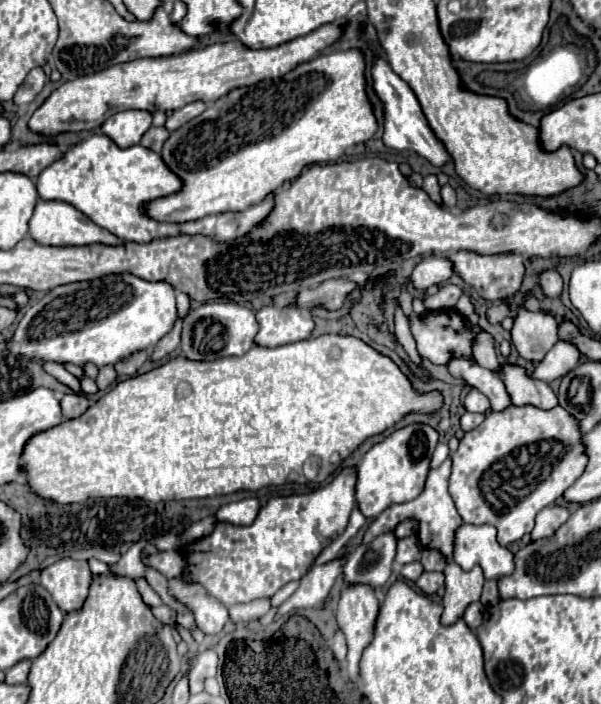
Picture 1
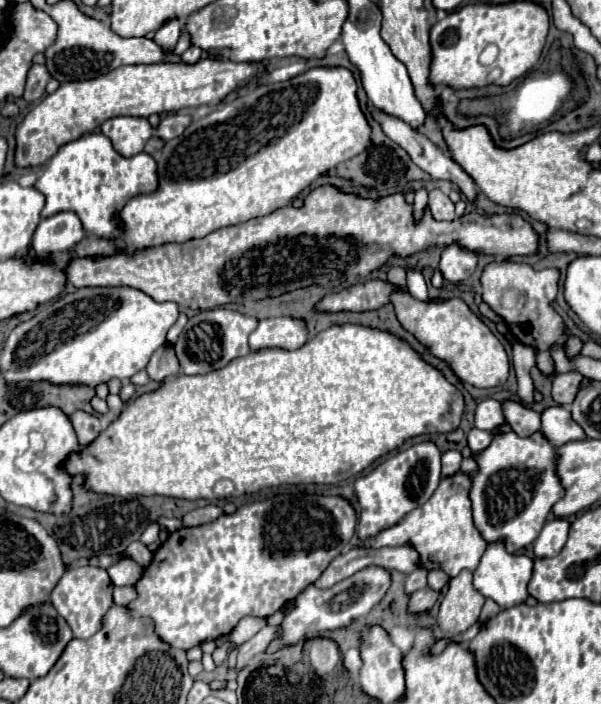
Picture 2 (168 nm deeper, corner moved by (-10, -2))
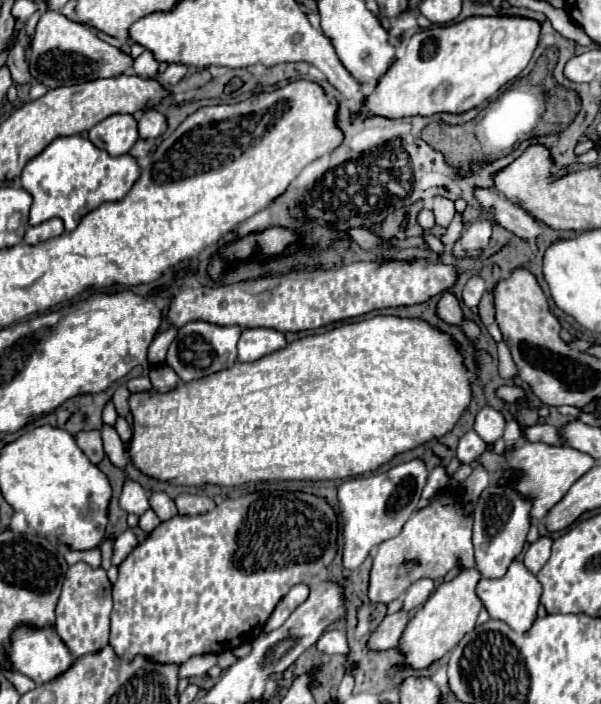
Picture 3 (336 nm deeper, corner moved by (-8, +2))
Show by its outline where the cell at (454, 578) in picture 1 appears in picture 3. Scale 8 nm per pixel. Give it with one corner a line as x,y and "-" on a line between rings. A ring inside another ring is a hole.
464,569
456,579
442,583
430,597
428,601
414,613
410,623
400,635
398,643
398,653
402,655
404,667
424,671
428,669
434,661
442,659
450,649
458,645
458,641
470,633
476,625
476,617
482,611
482,601
476,595
476,585
480,581
480,573
472,569

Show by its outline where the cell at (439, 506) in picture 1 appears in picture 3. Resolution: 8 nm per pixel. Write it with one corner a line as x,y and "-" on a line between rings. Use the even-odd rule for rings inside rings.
438,495
428,507
412,515
396,537
378,545
378,553
374,555
370,569
368,599
378,605
388,605
404,596
414,581
422,577
444,577
458,561
464,569
474,567
472,515
466,511
458,495
452,495
450,501
444,495

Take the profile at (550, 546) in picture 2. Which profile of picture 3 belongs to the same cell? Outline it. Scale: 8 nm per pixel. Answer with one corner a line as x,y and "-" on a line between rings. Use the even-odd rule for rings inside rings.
540,537
536,543
532,543
524,555
524,565
530,573
538,573
544,563
548,561
550,557
550,547
552,547
552,541
548,537

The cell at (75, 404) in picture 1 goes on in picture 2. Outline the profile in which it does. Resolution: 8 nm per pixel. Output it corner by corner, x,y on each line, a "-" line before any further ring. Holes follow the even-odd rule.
74,411
72,417
70,417
74,429
76,429
76,435
78,435
78,441
80,445
88,445
100,431
102,431
102,423
96,415
90,415
86,411

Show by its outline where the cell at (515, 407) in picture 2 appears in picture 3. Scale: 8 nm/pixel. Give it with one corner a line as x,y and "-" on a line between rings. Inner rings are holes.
532,425
526,429
526,439
528,441
540,441
546,445
564,445
560,439
560,433
552,425

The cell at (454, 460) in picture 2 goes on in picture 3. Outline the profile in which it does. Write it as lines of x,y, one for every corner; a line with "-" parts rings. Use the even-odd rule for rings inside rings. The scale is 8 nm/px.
440,465
440,467
436,467
432,473
430,473
430,477
428,477
428,483
426,483
426,487
422,489
422,495
420,495
420,503
418,503
418,507
416,509
422,509
422,507
426,507
436,495
438,495
438,491
446,485
446,481
448,481
448,475
446,475
446,469

